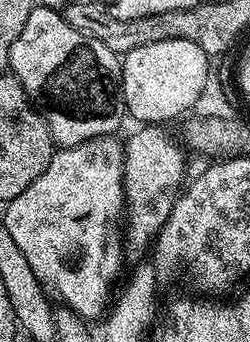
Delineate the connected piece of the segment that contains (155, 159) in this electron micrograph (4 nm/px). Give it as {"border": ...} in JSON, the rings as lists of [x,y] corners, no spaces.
{"border":[[[141,125],[136,128],[138,131],[128,140],[124,140],[125,148],[125,201],[127,204],[127,222],[123,227],[123,243],[133,255],[141,255],[150,250],[156,235],[161,231],[162,225],[171,217],[171,209],[175,209],[175,201],[183,190],[185,179],[185,155],[187,151],[184,146],[172,135],[165,131],[161,125]]]}

